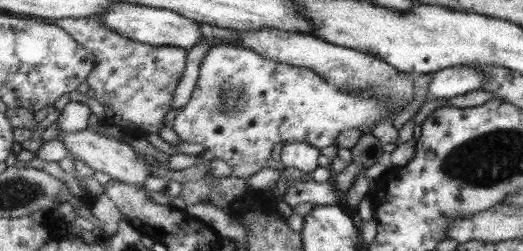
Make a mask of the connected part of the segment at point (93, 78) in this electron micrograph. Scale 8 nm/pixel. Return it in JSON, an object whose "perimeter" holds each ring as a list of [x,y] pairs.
{"perimeter":[[[67,17],[61,21],[53,21],[53,23],[61,29],[65,29],[65,33],[69,33],[73,37],[73,41],[77,41],[83,49],[93,53],[95,65],[93,65],[93,71],[87,75],[85,83],[93,91],[95,99],[105,107],[105,119],[103,119],[105,125],[119,125],[121,133],[127,135],[129,139],[145,139],[147,135],[159,135],[159,131],[163,127],[167,127],[163,123],[163,117],[173,105],[173,93],[185,71],[185,61],[189,55],[185,49],[153,47],[153,45],[145,45],[139,41],[131,41],[131,39],[121,37],[115,31],[107,29],[97,17],[79,17],[79,19]]]}

